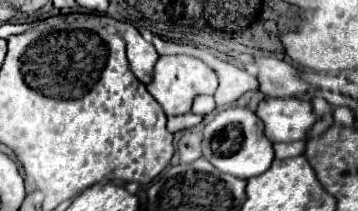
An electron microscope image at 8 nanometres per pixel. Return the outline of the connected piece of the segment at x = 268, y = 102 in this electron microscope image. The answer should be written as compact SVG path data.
M265 98L257 116L263 120L265 136L271 142L305 140L307 130L317 122L311 102L305 98Z

